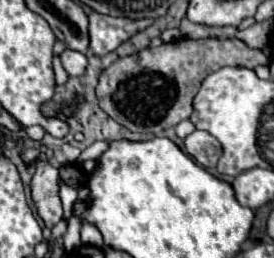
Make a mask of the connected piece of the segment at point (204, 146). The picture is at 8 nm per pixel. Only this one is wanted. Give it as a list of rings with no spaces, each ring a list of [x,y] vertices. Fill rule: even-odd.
[[[193,131],[185,139],[185,151],[205,169],[215,169],[219,155],[221,155],[221,145],[219,141],[209,135],[207,131]]]

